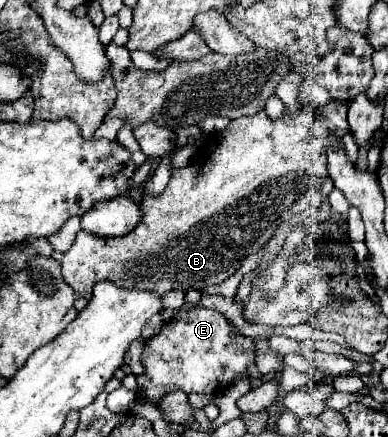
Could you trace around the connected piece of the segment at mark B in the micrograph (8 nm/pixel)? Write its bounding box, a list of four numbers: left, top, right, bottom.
[61,100,349,300]

